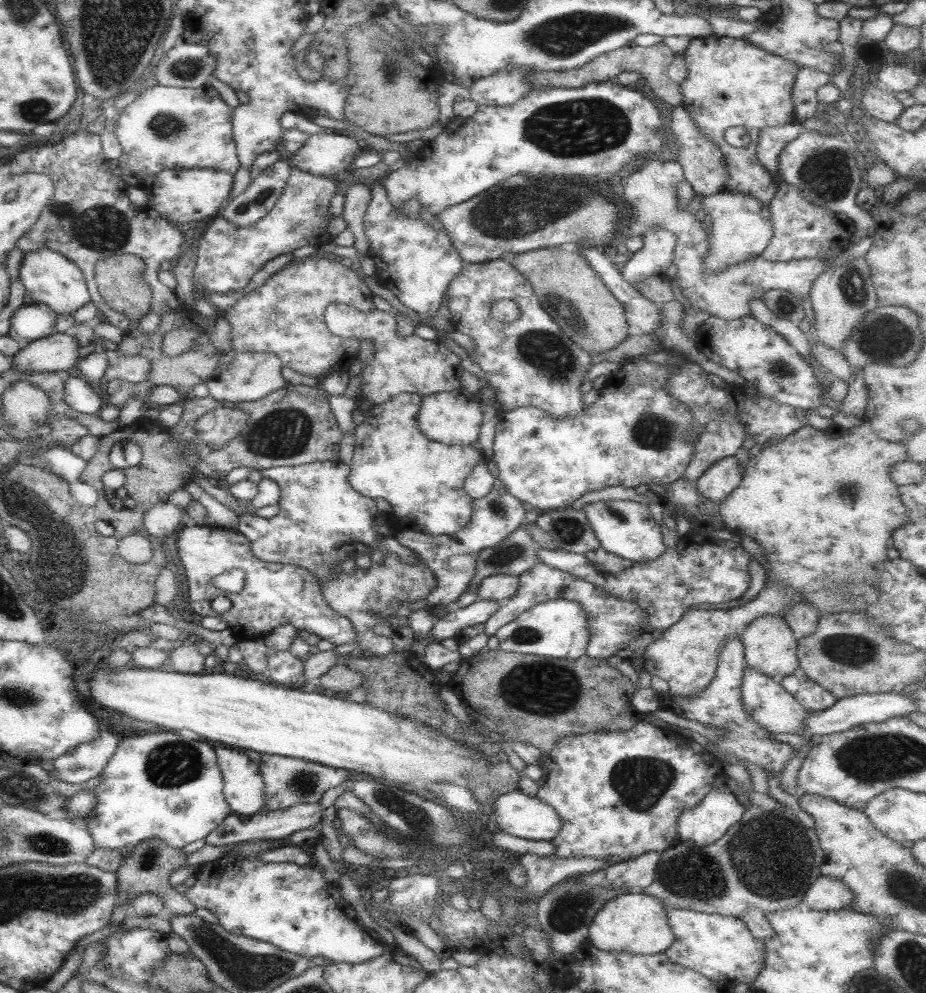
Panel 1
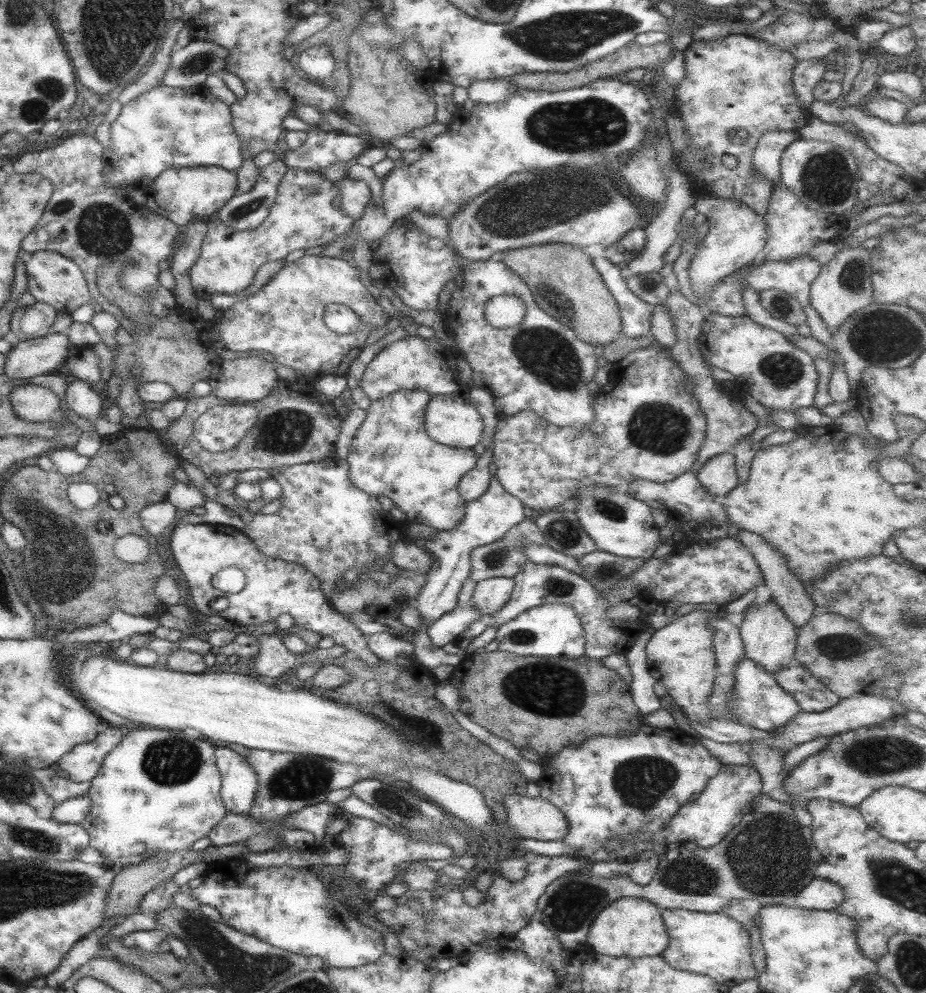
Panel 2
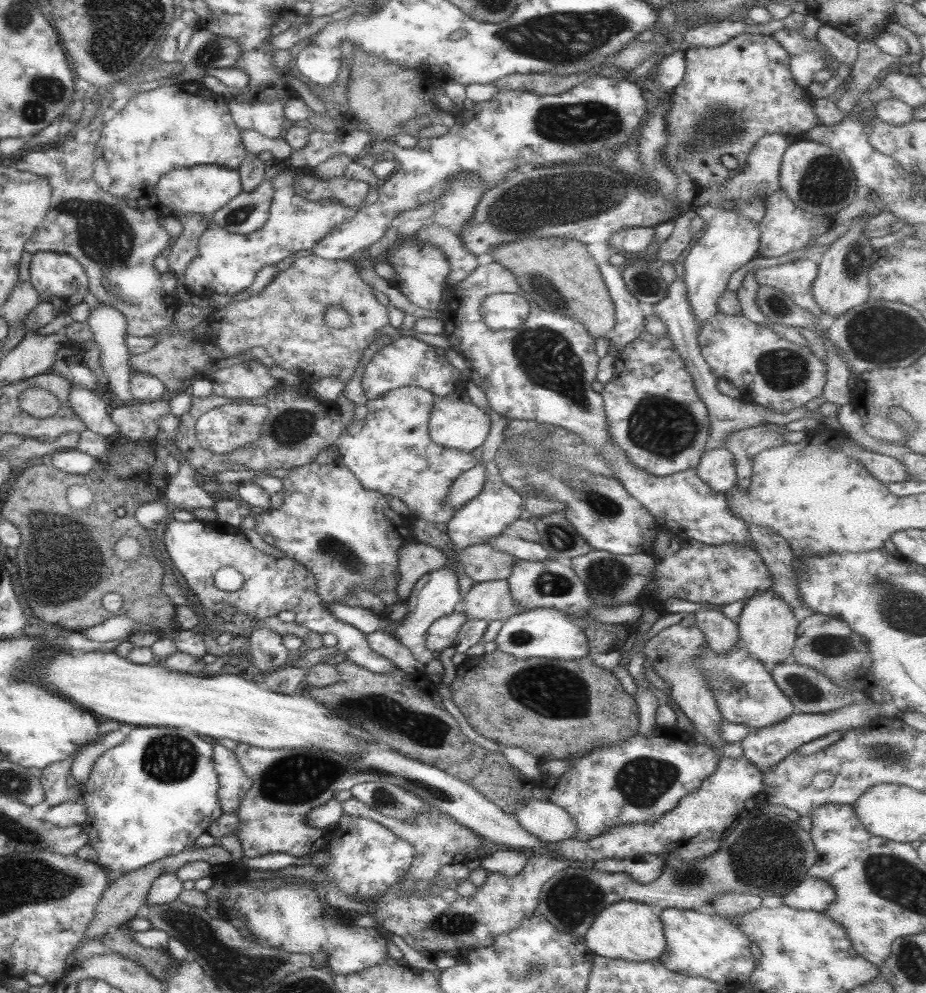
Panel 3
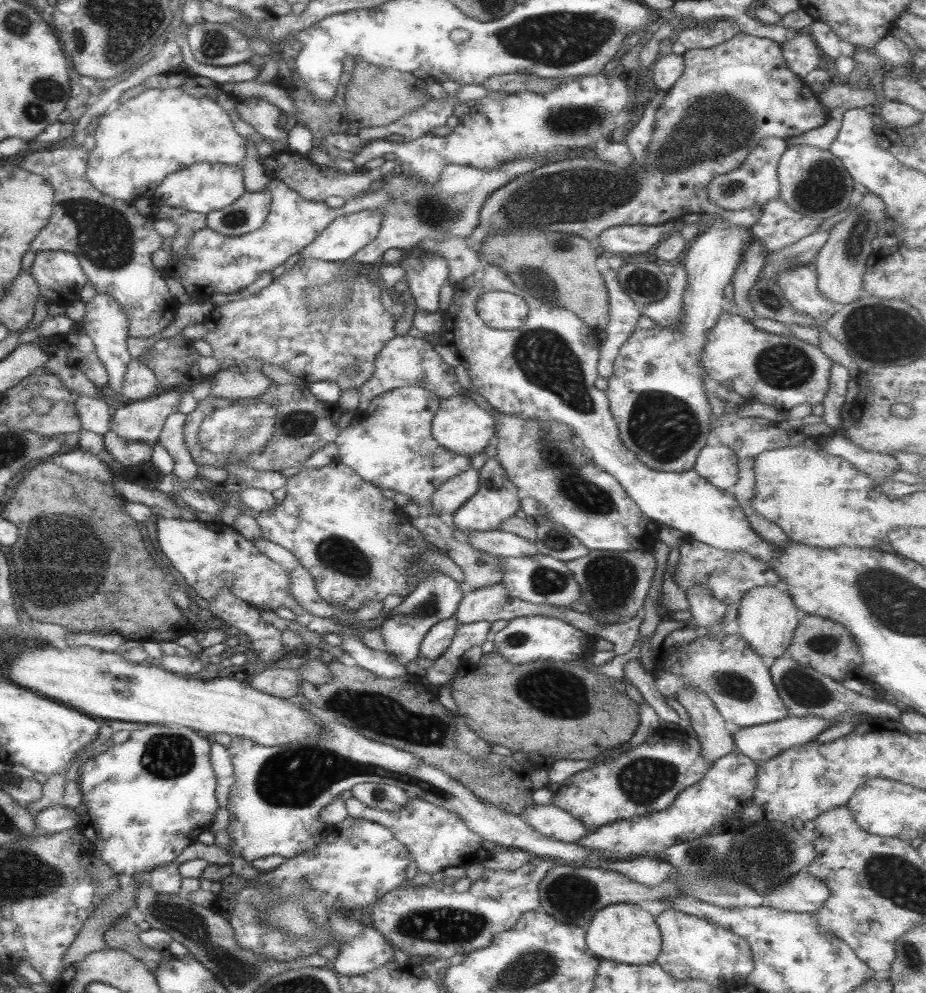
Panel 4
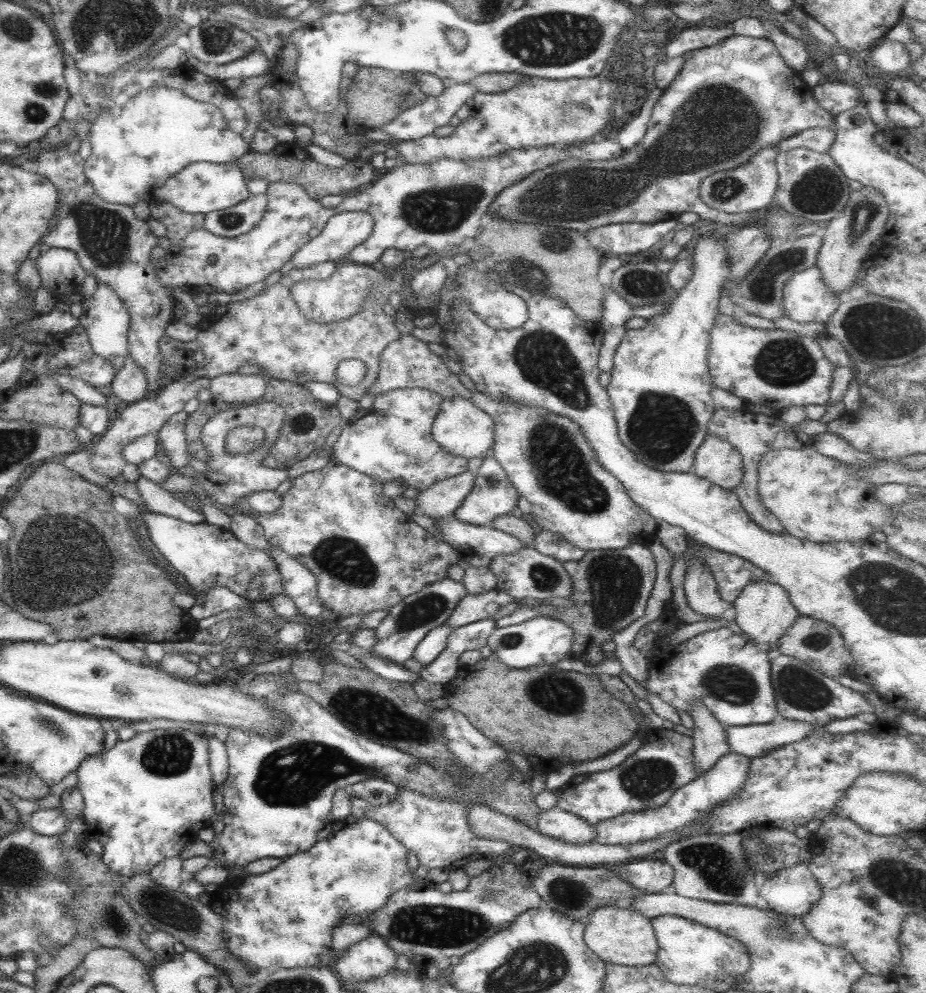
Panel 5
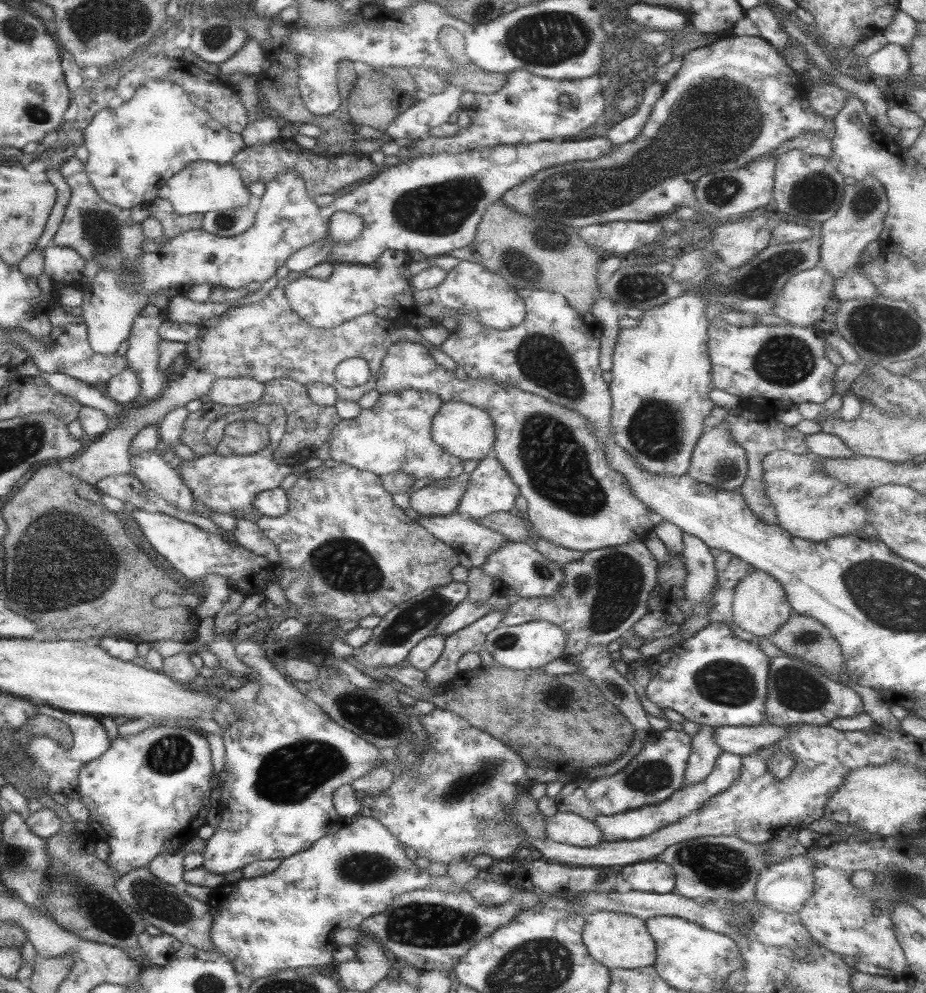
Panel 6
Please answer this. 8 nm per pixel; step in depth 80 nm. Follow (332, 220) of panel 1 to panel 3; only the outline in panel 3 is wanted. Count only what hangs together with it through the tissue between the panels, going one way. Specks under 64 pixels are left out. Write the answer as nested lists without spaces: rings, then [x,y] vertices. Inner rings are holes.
[[[284,168],[273,177],[273,194],[265,222],[247,235],[231,234],[210,222],[197,237],[196,254],[183,272],[186,289],[196,298],[232,295],[245,290],[259,269],[277,265],[297,250],[310,249],[339,223],[354,215],[354,208],[337,205],[331,199],[307,201],[291,192],[291,179],[303,175],[295,169]]]

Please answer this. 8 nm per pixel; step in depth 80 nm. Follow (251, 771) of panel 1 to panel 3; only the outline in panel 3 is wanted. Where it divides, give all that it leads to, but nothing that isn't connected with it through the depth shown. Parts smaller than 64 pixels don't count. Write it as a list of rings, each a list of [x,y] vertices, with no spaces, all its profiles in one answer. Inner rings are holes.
[[[215,743],[212,748],[212,760],[217,773],[218,789],[216,792],[220,809],[223,813],[233,813],[245,790],[249,788],[249,779],[243,774],[235,761],[235,755],[227,748]]]

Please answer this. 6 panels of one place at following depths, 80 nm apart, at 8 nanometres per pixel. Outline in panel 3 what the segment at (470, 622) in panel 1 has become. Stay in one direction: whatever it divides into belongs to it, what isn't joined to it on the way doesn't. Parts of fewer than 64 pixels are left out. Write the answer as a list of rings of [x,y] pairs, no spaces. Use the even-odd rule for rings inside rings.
[[[459,602],[455,611],[445,617],[437,618],[437,621],[431,623],[425,636],[425,649],[439,655],[443,649],[452,647],[452,642],[461,628],[461,624],[466,620],[467,617],[463,613],[463,602]]]

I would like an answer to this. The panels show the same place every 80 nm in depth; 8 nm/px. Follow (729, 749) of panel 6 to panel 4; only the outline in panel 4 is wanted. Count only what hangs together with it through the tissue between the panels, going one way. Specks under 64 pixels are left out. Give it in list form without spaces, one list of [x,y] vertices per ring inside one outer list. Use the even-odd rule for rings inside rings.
[[[787,716],[768,722],[767,724],[753,725],[752,727],[745,727],[733,732],[733,745],[736,753],[746,756],[753,760],[753,762],[759,762],[772,759],[777,754],[781,754],[783,750],[787,748],[793,748],[793,746],[799,746],[800,744],[813,741],[817,737],[817,733],[825,730],[829,725],[838,723],[840,720],[833,720],[827,722],[824,718],[817,718],[816,716]]]

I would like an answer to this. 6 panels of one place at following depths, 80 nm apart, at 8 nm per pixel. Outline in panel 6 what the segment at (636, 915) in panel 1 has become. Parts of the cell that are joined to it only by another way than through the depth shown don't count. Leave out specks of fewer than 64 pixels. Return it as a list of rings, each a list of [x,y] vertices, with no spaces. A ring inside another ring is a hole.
[[[606,910],[592,912],[584,921],[580,937],[587,954],[608,970],[649,967],[655,960],[655,945],[646,931],[644,921],[628,914]]]

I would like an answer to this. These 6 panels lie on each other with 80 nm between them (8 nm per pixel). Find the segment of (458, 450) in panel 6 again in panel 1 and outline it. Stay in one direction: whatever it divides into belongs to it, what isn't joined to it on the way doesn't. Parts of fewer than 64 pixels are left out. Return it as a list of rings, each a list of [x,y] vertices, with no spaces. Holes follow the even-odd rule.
[[[453,389],[451,392],[437,392],[422,396],[416,421],[421,434],[433,442],[457,447],[469,446],[477,440],[481,414],[477,399],[471,400]]]

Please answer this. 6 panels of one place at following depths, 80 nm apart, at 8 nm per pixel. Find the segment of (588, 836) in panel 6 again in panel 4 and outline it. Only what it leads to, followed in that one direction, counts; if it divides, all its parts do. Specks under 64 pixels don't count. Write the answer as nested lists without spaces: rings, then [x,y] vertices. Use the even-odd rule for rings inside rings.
[[[553,804],[528,806],[521,818],[541,836],[561,842],[577,842],[589,833],[580,820]]]

